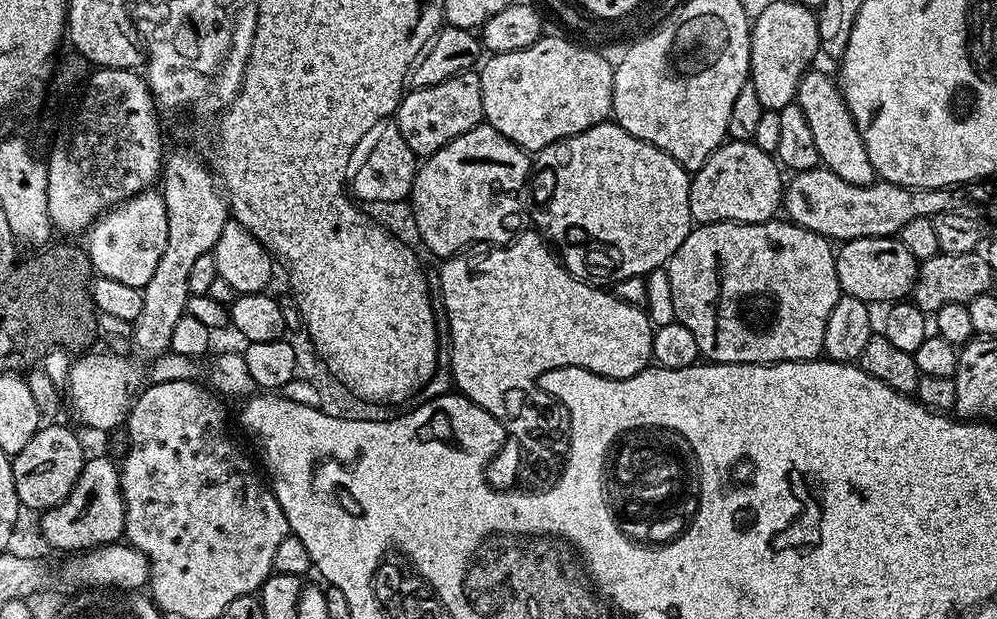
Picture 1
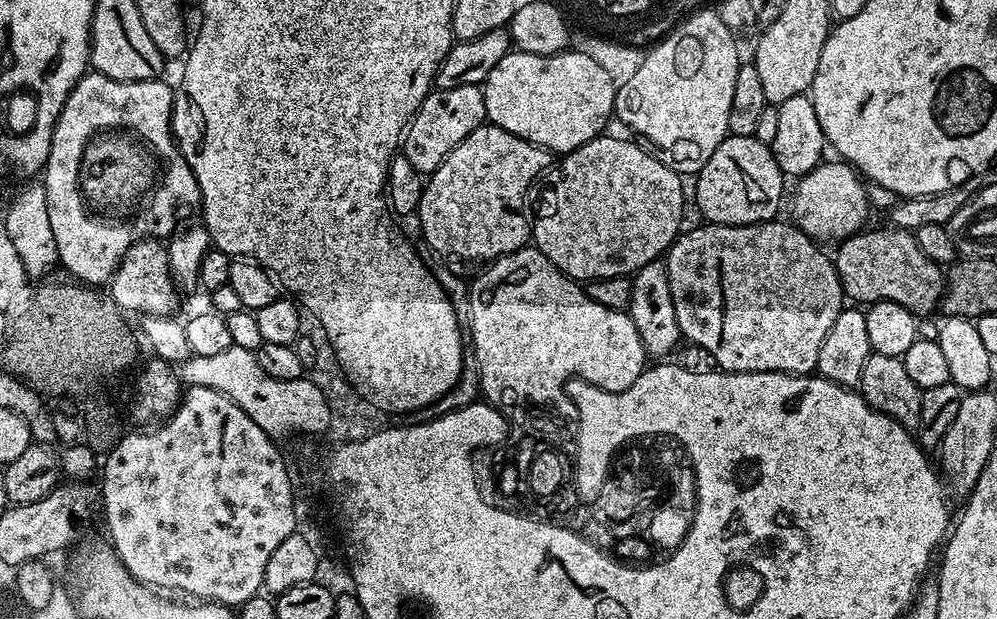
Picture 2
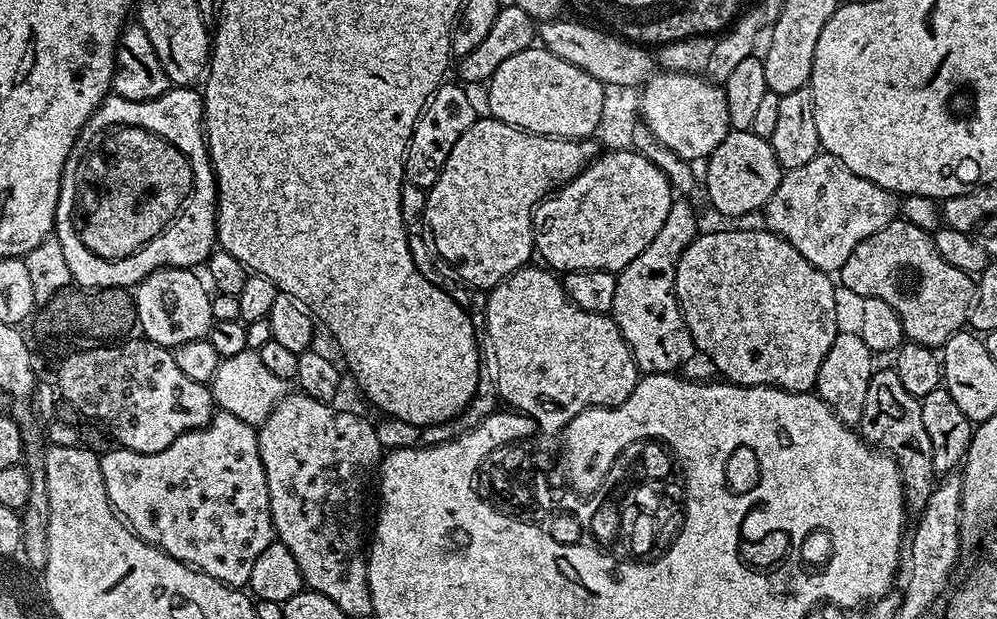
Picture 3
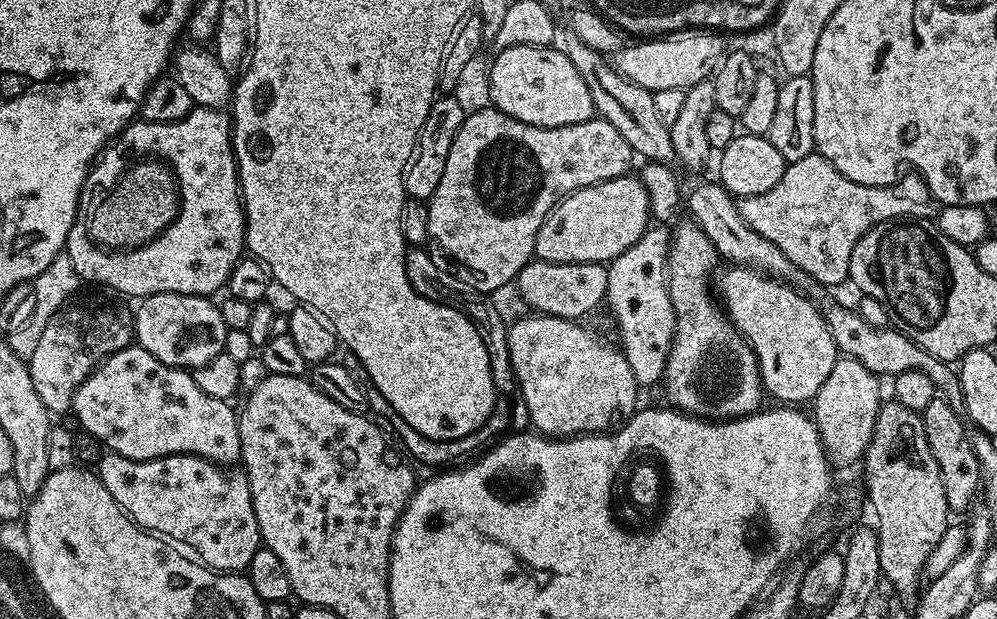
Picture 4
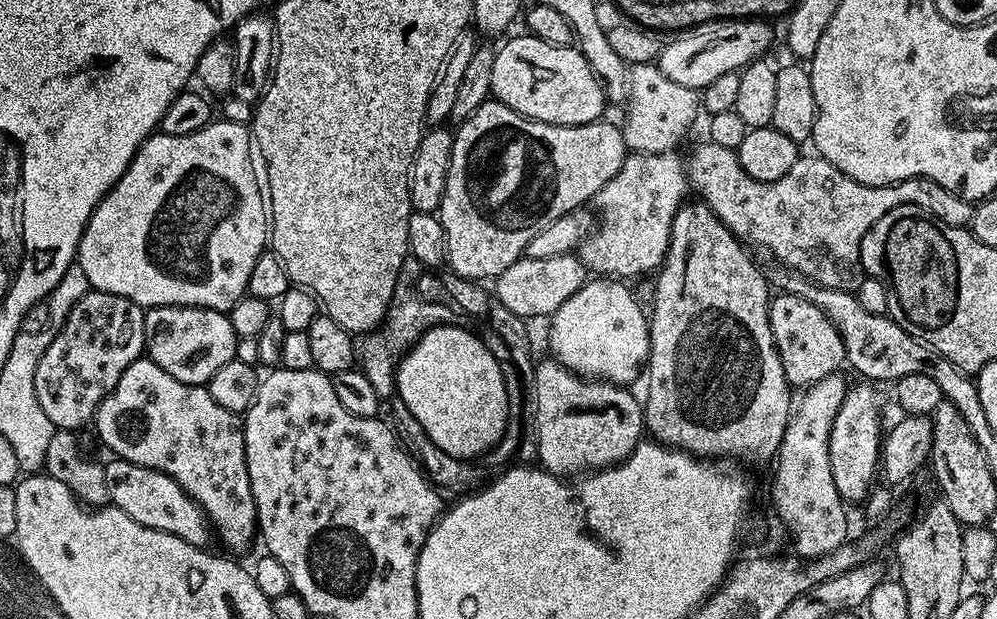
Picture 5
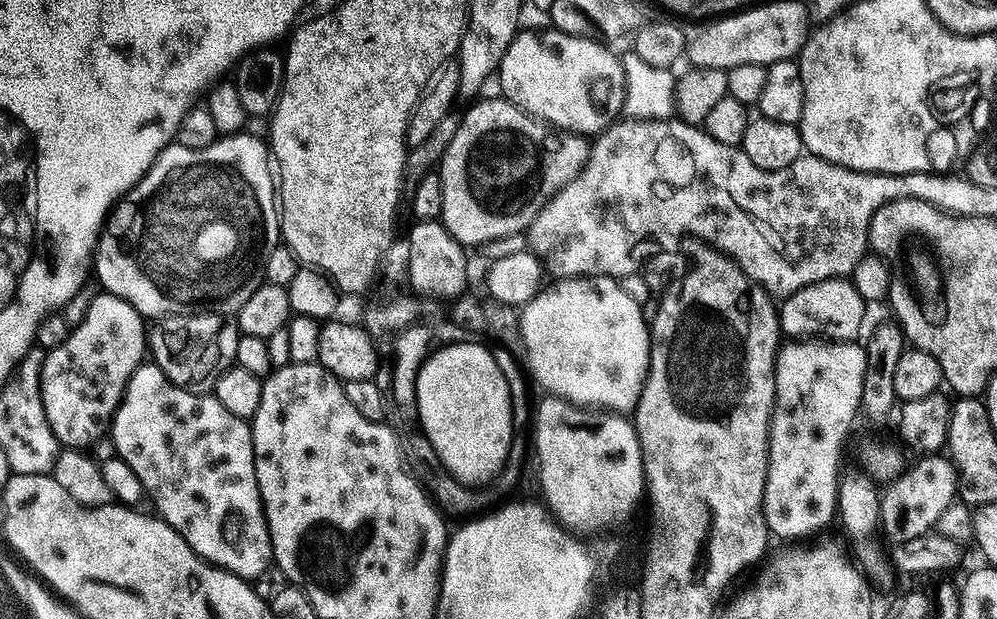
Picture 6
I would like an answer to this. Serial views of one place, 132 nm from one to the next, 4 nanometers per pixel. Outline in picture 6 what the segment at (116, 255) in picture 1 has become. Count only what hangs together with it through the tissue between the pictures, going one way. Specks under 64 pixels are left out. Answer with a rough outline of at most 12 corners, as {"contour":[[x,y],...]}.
{"contour":[[177,312],[146,348],[179,388],[211,393],[241,331],[219,312]]}

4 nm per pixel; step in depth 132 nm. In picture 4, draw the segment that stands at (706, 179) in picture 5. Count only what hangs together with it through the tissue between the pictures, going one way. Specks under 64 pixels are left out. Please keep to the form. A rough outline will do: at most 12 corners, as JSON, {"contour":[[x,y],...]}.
{"contour":[[819,154],[743,197],[742,218],[825,286],[874,225],[927,221],[919,174],[846,178]]}

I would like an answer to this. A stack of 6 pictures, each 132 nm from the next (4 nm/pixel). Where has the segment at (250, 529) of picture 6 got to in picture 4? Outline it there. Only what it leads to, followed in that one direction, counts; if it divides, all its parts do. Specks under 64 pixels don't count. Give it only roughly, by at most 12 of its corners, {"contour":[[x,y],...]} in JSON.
{"contour":[[145,348],[74,394],[109,453],[240,460],[237,409]]}

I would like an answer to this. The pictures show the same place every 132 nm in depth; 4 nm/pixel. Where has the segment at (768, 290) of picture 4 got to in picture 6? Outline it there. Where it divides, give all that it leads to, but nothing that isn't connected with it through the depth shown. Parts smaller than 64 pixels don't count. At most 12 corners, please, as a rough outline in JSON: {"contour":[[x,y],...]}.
{"contour":[[851,279],[783,297],[780,331],[796,342],[855,341],[866,301]]}

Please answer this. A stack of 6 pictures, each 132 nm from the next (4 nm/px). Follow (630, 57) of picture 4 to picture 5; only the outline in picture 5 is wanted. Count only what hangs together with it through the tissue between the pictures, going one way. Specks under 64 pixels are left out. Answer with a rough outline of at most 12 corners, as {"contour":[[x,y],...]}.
{"contour":[[760,18],[711,20],[673,35],[659,68],[703,90],[772,44]]}

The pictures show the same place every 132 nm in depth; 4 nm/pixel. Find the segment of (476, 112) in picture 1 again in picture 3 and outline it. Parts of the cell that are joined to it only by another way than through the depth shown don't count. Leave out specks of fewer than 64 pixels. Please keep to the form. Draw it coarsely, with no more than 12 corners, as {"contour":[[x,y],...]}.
{"contour":[[441,84],[416,119],[404,178],[432,188],[478,119],[464,86]]}

